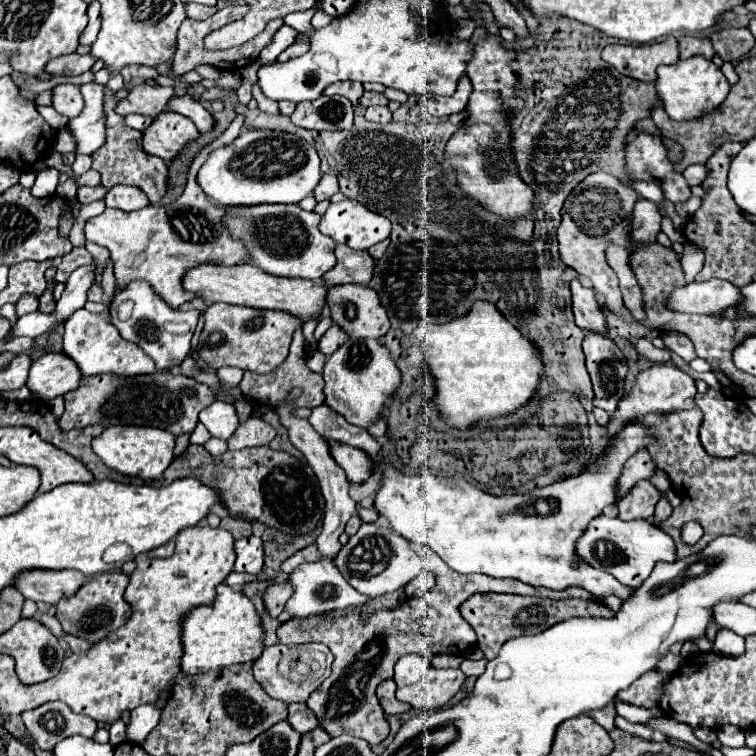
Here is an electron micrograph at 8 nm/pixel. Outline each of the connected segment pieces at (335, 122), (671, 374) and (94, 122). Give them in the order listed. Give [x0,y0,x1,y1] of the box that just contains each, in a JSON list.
[[290,96,354,130],[614,364,696,424],[68,82,104,154]]

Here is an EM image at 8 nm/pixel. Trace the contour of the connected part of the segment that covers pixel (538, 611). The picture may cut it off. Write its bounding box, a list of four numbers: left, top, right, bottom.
[460,594,614,660]

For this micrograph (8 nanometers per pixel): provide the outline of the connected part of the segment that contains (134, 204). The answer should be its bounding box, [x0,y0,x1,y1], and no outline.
[104,184,148,212]

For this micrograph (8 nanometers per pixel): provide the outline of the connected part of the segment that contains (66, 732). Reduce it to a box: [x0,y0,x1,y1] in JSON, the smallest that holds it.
[20,702,96,750]

